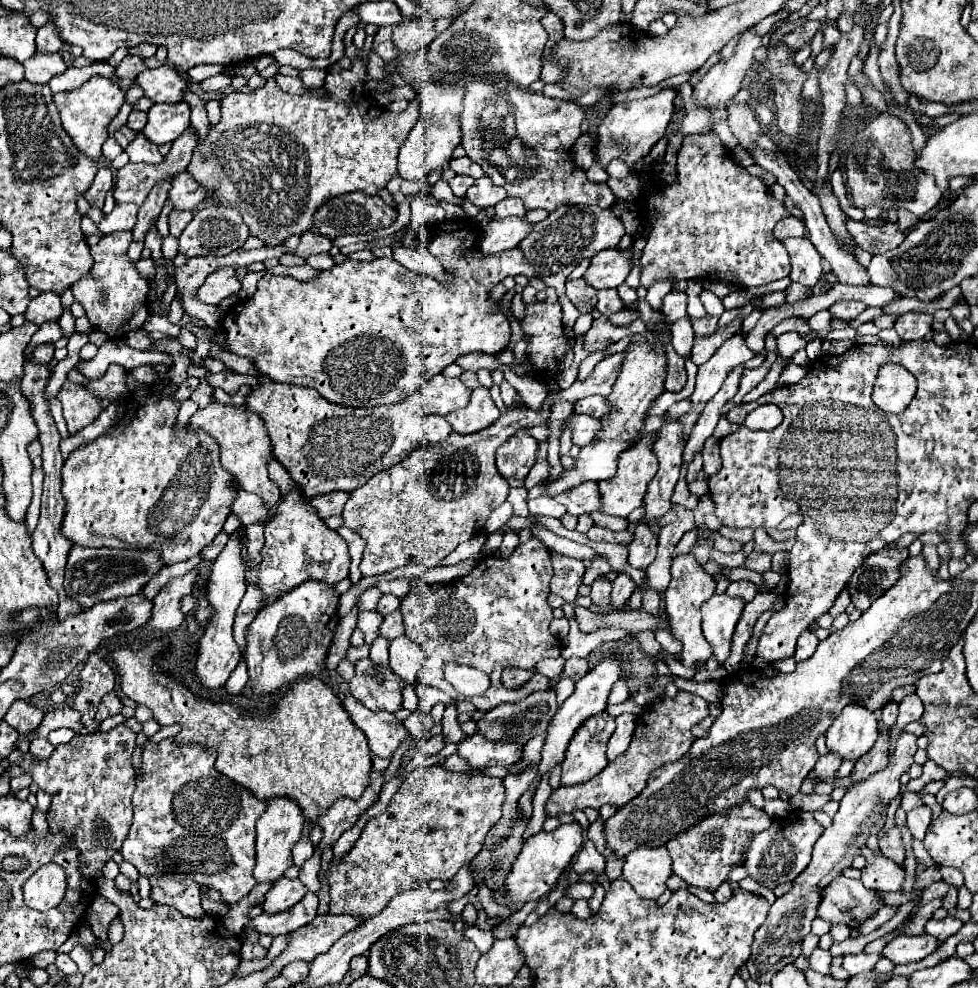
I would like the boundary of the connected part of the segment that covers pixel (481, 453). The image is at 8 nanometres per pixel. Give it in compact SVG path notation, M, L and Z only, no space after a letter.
M625 351L599 361L585 381L575 381L569 389L561 389L553 397L547 397L541 407L543 413L535 413L523 405L521 409L501 415L491 427L479 433L451 433L445 445L427 445L415 449L393 469L371 477L361 487L361 493L359 489L351 491L341 517L345 527L359 533L367 543L363 561L359 565L363 577L381 575L405 565L437 567L441 565L441 559L459 543L465 543L473 535L481 533L491 511L503 505L509 493L507 481L495 467L497 447L521 429L547 423L551 407L557 401L569 401L575 405L579 399L589 395L609 395L623 359Z

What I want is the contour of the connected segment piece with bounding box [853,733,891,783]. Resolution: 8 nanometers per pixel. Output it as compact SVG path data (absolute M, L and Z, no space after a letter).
M883 733L877 739L877 745L873 745L873 749L869 749L869 753L865 753L865 757L861 757L861 761L855 763L853 769L853 783L867 779L869 775L881 771L887 767L889 763L889 735Z

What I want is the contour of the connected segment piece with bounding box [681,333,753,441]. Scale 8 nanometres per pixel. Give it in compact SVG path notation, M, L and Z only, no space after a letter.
M737 333L735 337L731 337L729 341L725 341L717 353L699 367L697 373L697 385L693 395L689 397L691 401L691 411L681 415L681 423L685 425L685 441L689 439L689 433L693 429L693 425L697 423L697 417L701 415L701 409L705 409L707 401L717 393L717 389L721 387L721 383L725 381L725 375L739 363L745 363L753 357L751 349L745 349L745 339L741 337L741 333Z

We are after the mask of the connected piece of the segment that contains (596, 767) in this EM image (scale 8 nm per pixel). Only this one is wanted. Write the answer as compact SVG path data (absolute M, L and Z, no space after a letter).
M599 713L583 723L577 729L573 741L567 747L563 773L561 773L561 787L577 785L593 779L601 769L607 767L607 741L615 731L615 717L607 713Z

